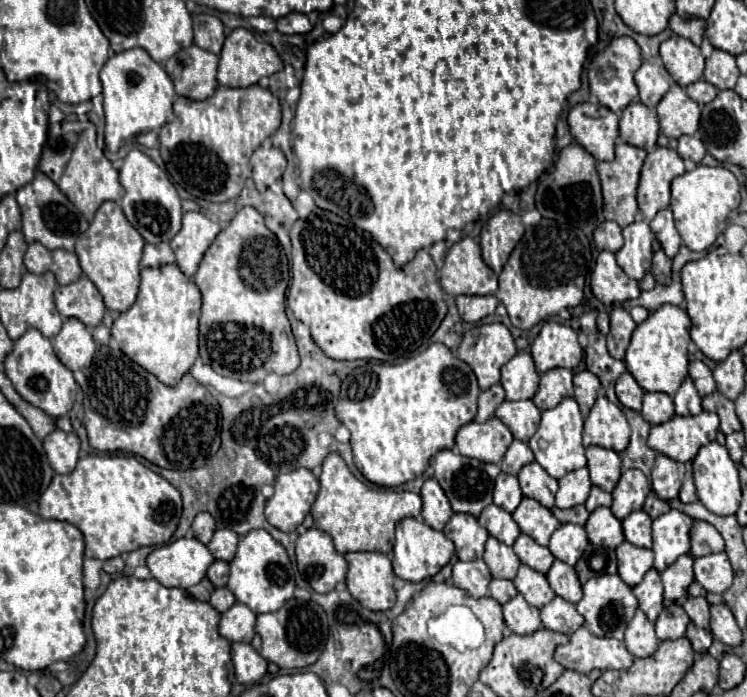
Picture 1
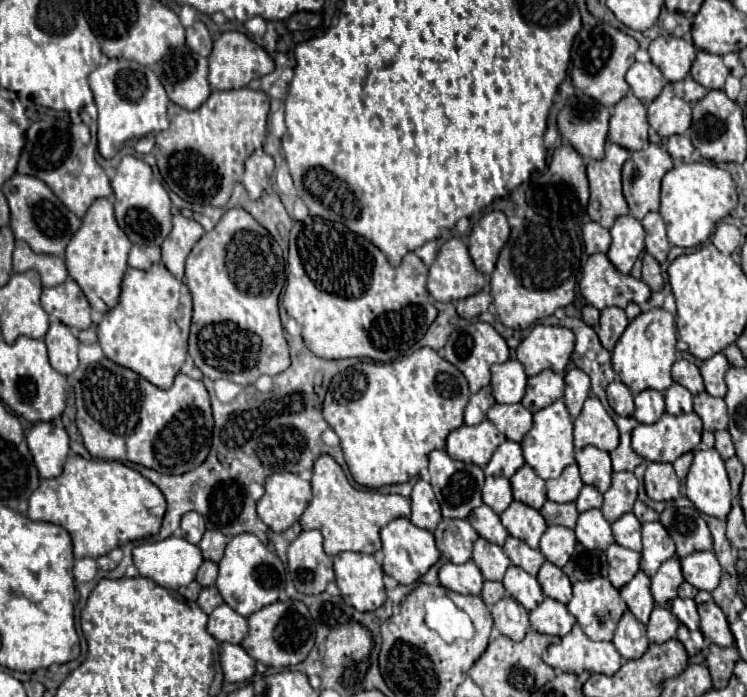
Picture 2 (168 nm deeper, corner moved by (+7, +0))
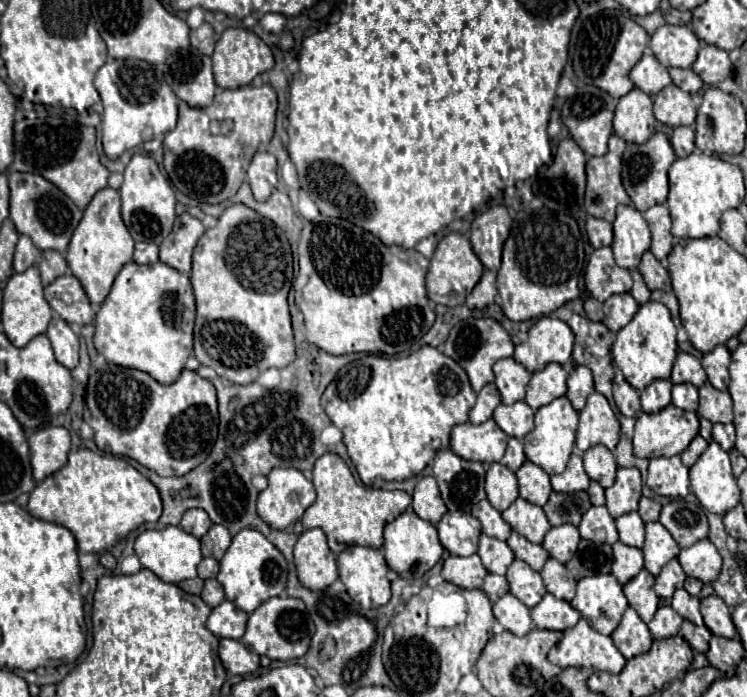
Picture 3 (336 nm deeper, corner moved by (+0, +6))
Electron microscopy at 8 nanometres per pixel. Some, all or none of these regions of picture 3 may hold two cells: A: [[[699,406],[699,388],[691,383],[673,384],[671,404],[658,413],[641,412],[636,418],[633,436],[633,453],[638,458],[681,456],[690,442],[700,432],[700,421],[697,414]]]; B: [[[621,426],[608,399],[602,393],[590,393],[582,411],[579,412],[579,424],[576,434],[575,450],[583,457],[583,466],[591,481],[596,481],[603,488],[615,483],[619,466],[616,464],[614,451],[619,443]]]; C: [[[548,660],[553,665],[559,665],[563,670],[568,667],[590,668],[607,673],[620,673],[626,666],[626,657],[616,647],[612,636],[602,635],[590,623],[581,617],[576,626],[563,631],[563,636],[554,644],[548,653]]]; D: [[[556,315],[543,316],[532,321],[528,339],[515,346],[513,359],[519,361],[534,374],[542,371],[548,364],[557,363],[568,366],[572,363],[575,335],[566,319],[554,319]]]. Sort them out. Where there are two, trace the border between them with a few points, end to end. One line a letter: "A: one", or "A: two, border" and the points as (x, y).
A: two, border (671, 404), (673, 403), (684, 410), (696, 412)
B: two, border (612, 452), (604, 444), (593, 444), (581, 453)
C: one
D: one

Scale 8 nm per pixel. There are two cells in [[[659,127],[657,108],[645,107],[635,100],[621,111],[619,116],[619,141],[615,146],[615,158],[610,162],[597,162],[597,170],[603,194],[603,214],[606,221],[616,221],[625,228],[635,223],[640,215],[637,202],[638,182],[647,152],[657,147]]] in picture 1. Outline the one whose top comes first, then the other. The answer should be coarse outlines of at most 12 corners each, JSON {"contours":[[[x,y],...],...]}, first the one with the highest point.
{"contours":[[[635,100],[621,111],[619,141],[649,152],[657,108]],[[618,141],[597,162],[606,221],[638,220],[645,149]]]}

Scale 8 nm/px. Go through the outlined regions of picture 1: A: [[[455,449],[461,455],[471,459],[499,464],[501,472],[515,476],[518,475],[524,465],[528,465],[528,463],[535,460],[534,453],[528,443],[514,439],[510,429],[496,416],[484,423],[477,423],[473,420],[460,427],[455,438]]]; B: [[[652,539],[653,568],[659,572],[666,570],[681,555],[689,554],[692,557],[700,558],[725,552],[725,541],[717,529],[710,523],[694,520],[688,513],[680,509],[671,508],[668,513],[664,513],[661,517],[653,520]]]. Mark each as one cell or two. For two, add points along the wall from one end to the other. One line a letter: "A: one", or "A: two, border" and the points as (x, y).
A: two, border (514, 439), (504, 452), (500, 463)
B: two, border (695, 520), (689, 532), (689, 553)

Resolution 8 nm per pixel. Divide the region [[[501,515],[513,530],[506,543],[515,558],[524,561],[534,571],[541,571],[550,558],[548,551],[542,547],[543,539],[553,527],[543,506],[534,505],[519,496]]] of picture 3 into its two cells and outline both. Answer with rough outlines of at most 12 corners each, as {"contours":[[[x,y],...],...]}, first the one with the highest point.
{"contours":[[[520,496],[501,515],[512,530],[542,544],[553,527],[543,506]],[[517,531],[506,543],[515,558],[541,571],[550,554]]]}

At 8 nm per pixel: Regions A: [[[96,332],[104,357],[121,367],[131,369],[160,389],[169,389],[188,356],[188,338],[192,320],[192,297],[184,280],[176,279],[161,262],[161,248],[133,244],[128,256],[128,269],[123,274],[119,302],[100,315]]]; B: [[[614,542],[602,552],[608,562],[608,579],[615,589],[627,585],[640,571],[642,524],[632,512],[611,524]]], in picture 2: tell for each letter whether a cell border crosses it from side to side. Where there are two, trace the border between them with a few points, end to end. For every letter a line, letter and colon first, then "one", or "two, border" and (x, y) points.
A: two, border (160, 262), (155, 262), (147, 269), (128, 266)
B: two, border (614, 542), (616, 541), (627, 548), (639, 552)

